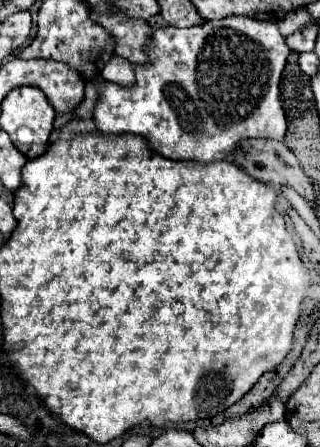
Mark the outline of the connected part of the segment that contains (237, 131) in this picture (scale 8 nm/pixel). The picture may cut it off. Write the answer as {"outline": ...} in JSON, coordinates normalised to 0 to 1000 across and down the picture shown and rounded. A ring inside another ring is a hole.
{"outline":[[[709,36],[691,45],[647,45],[597,63],[472,63],[472,81],[447,112],[459,139],[409,143],[428,179],[409,192],[378,192],[359,183],[291,183],[309,201],[291,268],[303,291],[316,291],[322,300],[434,300],[459,318],[472,318],[472,331],[484,340],[516,353],[584,353],[616,362],[703,358],[759,313],[884,313],[897,264],[872,215],[872,174],[909,112],[897,107],[897,94],[859,49],[791,45],[772,36]]]}

